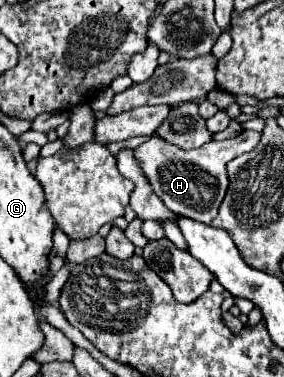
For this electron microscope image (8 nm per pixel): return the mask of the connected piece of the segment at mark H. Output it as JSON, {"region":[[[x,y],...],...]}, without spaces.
{"region":[[[246,130],[232,140],[206,142],[204,146],[196,150],[182,150],[182,148],[176,148],[174,144],[168,144],[160,136],[152,136],[148,142],[140,144],[134,150],[134,156],[144,176],[148,176],[148,182],[152,184],[152,192],[156,192],[156,196],[160,196],[160,200],[174,214],[202,222],[202,224],[210,224],[216,218],[218,208],[228,190],[226,164],[232,158],[256,148],[258,142],[260,142],[260,132]]]}

